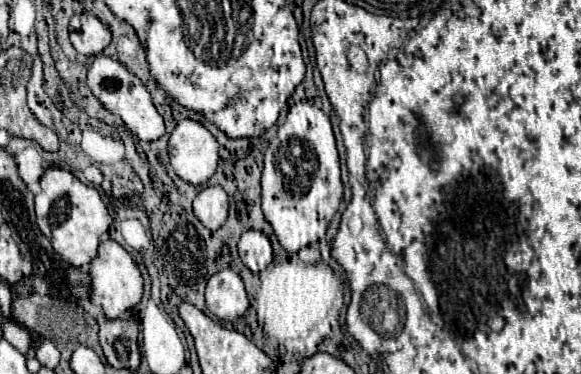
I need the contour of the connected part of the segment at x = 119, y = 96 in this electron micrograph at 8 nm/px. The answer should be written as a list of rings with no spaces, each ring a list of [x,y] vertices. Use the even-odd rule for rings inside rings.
[[[97,56],[93,60],[93,64],[89,66],[89,74],[87,74],[87,86],[93,90],[93,94],[101,100],[101,104],[109,110],[113,110],[113,114],[121,116],[123,122],[129,126],[129,130],[133,134],[137,134],[141,140],[145,142],[153,142],[157,138],[163,136],[165,132],[165,124],[161,114],[157,112],[151,94],[147,92],[145,84],[133,74],[129,72],[129,68],[125,64],[121,64],[115,58],[109,56]]]

